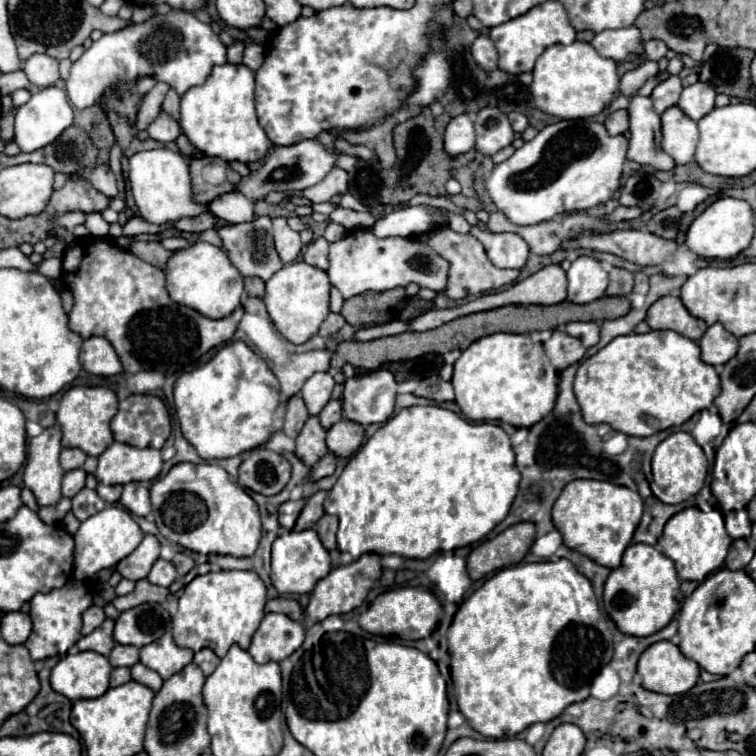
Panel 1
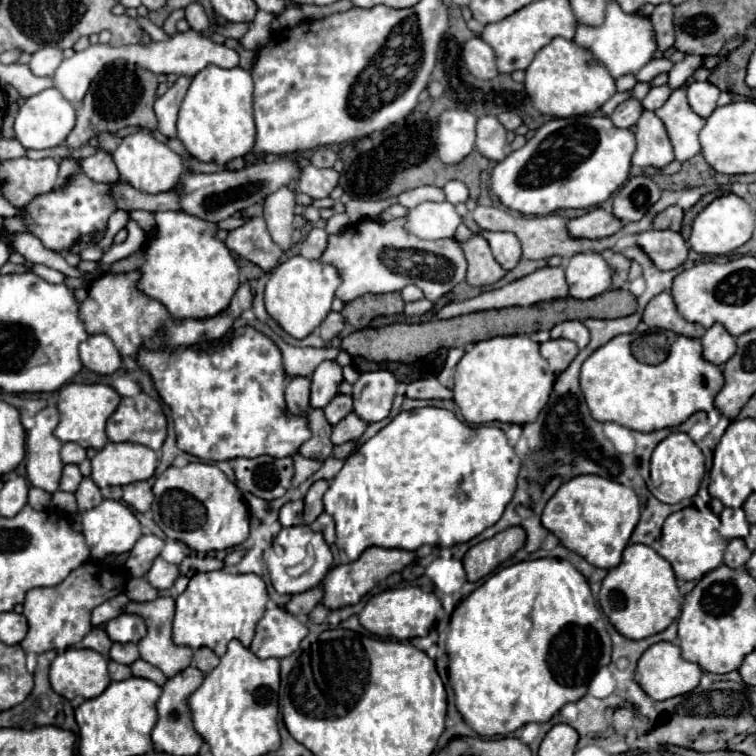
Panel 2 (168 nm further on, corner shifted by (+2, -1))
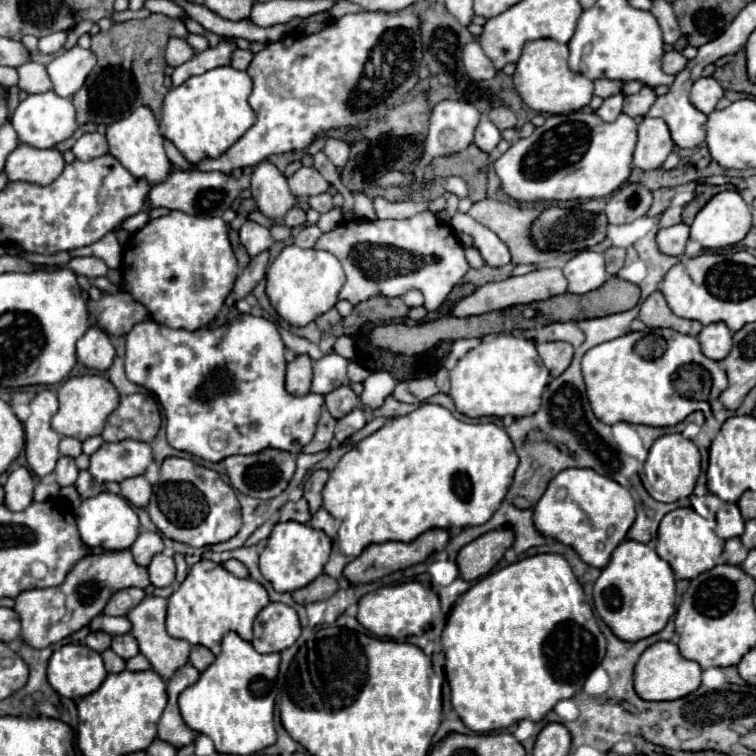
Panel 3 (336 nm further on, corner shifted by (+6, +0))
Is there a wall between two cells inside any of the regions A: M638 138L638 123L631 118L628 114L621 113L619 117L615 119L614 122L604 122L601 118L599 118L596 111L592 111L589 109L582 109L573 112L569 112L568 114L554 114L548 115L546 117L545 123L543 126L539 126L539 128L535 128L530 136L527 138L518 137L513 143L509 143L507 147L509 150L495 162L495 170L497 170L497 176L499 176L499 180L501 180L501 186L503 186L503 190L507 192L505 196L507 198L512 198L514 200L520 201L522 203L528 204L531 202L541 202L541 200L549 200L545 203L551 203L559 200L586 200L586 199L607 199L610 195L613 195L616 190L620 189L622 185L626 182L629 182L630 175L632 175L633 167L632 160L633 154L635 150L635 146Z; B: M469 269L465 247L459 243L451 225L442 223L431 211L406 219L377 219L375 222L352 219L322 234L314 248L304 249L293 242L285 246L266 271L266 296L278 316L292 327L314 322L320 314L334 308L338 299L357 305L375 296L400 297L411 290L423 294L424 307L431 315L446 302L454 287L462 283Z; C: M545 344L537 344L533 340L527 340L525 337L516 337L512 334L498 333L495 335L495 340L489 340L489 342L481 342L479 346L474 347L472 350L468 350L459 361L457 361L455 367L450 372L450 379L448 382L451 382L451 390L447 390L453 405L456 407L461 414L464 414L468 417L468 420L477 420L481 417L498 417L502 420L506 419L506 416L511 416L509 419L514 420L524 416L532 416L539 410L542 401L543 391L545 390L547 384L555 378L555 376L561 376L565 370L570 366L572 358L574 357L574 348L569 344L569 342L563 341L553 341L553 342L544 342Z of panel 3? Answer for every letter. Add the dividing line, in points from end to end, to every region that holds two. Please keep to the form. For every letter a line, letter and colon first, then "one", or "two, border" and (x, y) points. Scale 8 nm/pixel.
A: one
B: two, border (313, 248), (328, 251), (340, 263), (345, 281), (337, 294), (338, 298)
C: two, border (537, 345), (536, 351), (542, 363), (553, 377)

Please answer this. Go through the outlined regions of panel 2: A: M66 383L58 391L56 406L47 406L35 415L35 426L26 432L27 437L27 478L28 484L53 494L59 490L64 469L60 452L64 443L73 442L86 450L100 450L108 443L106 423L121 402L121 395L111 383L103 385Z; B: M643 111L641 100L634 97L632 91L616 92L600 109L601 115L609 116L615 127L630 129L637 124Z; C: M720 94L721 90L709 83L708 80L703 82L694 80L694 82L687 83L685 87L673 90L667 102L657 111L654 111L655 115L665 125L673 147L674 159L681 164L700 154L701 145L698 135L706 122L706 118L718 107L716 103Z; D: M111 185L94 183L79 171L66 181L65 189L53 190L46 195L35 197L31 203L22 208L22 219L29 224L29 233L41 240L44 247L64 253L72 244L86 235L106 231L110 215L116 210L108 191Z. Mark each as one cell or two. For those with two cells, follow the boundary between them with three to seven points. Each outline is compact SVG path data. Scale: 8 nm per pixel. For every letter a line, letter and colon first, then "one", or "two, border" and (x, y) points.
A: two, border (56, 406), (58, 423), (53, 433), (63, 443)
B: two, border (634, 97), (624, 100), (610, 116)
C: two, border (685, 87), (686, 101), (690, 108), (705, 118)
D: one

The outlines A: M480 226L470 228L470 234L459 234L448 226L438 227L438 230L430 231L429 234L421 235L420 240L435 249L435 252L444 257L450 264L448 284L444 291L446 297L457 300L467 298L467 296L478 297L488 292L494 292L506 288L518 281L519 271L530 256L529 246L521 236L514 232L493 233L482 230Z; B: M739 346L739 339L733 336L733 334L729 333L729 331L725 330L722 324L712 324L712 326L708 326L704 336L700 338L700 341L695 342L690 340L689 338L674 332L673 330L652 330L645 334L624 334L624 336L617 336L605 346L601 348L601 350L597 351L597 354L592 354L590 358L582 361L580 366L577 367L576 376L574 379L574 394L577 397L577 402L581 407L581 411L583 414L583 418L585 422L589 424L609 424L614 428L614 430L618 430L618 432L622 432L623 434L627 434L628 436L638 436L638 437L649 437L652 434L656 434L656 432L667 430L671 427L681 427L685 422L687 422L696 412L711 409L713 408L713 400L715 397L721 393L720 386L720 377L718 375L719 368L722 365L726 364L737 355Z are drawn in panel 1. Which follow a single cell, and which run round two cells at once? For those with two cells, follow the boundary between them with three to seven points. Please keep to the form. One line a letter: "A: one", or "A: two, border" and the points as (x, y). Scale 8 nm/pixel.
A: two, border (470, 232), (481, 243), (486, 256), (495, 265), (502, 268), (513, 268), (518, 271)
B: two, border (698, 342), (700, 357), (710, 365), (718, 368)

